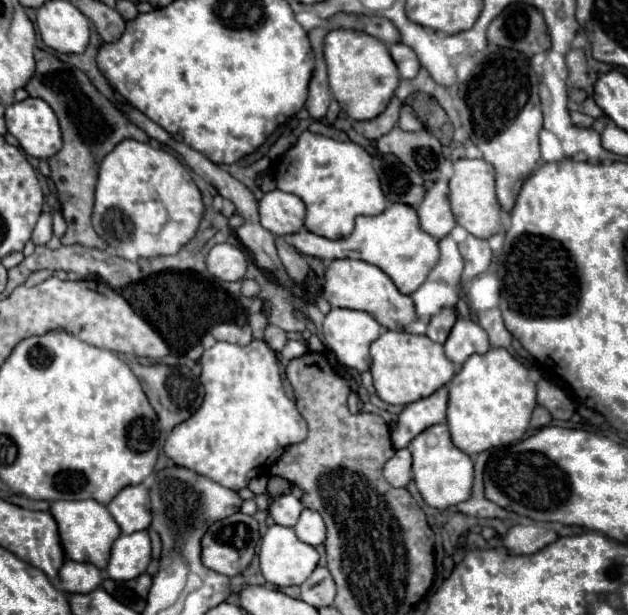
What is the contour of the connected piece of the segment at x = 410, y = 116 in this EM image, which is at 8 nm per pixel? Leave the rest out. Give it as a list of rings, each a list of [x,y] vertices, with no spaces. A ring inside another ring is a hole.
[[[403,105],[403,109],[401,109],[399,127],[401,127],[403,131],[421,131],[421,129],[423,129],[421,121],[415,117],[413,109],[411,109],[411,107],[407,107],[407,105]]]

